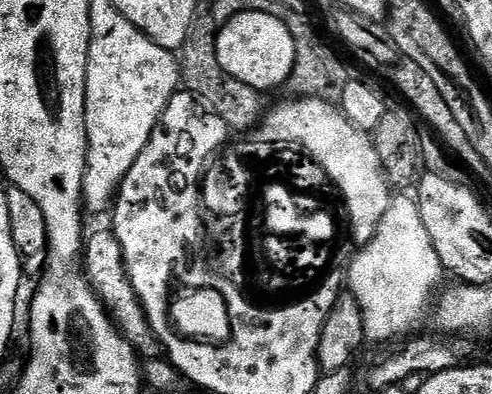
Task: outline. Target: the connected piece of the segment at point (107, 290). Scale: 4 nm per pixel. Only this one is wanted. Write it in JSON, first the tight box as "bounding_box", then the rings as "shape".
{"bounding_box":[84,232,164,359],"shape":[[[113,232],[89,234],[88,240],[84,245],[85,261],[84,269],[88,274],[88,280],[94,286],[99,297],[102,298],[102,304],[105,305],[107,313],[110,314],[110,320],[117,325],[118,330],[122,332],[123,337],[128,339],[128,343],[138,352],[139,358],[149,359],[151,357],[162,357],[164,350],[161,341],[152,331],[150,320],[146,318],[146,307],[143,298],[138,298],[138,293],[134,290],[135,282],[126,273],[126,260],[122,254],[122,248],[119,241],[114,238]]]}

